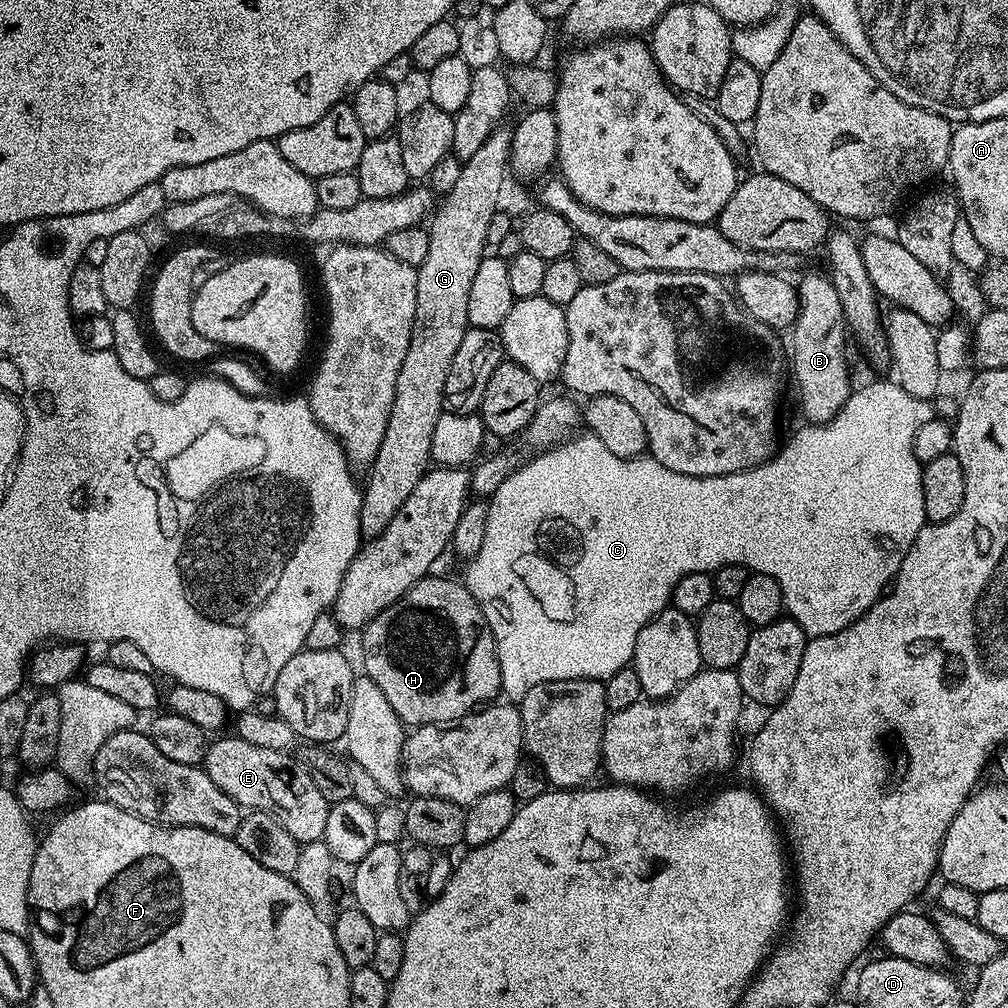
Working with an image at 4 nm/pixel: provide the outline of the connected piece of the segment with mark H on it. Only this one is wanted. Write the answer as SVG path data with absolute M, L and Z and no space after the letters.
M429 574L423 580L418 581L412 589L400 600L394 601L389 608L384 608L373 620L364 627L360 640L360 652L364 655L363 671L376 683L378 690L386 694L390 706L394 706L394 714L406 726L419 726L421 724L451 724L454 720L460 720L469 712L495 701L501 695L500 691L500 663L498 662L498 650L494 642L494 634L470 590L459 579L447 580L444 576Z

